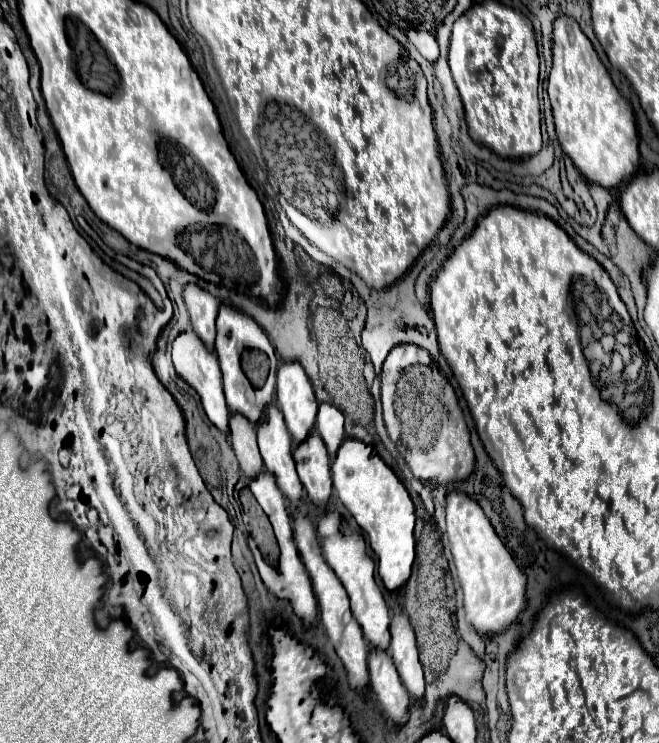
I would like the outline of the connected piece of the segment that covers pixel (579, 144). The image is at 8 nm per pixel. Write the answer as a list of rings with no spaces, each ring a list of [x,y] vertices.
[[[558,17],[554,21],[552,43],[554,63],[548,77],[548,95],[562,151],[590,183],[598,183],[606,189],[618,187],[636,171],[640,161],[632,107],[612,83],[606,67],[576,19]]]

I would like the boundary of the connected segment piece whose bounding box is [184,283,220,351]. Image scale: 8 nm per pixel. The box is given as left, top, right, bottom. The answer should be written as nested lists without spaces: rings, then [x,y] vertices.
[[[188,283],[184,287],[184,301],[186,301],[186,307],[188,307],[196,335],[208,345],[210,351],[214,351],[216,315],[218,315],[220,301],[194,283]]]

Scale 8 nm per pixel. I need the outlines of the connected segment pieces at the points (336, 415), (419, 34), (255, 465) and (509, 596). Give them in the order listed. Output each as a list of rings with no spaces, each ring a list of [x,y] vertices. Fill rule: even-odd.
[[[320,403],[316,417],[316,431],[324,439],[330,459],[336,457],[338,447],[344,441],[344,415],[330,403]]]
[[[408,31],[406,35],[424,59],[428,59],[432,63],[438,59],[438,43],[436,43],[432,33],[428,33],[428,31]]]
[[[240,413],[230,415],[230,443],[238,457],[240,471],[246,477],[256,477],[264,471],[264,461],[258,451],[256,443],[256,429],[254,425]]]
[[[450,491],[446,495],[446,525],[458,579],[464,591],[466,619],[480,635],[502,633],[518,619],[526,605],[524,573],[518,569],[504,543],[500,543],[500,537],[488,523],[484,511],[480,511],[480,505],[466,493]]]

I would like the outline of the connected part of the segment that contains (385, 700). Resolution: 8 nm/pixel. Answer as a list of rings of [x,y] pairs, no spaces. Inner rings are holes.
[[[370,649],[368,671],[370,671],[370,687],[384,713],[398,725],[406,723],[410,709],[410,695],[400,681],[400,675],[392,663],[390,653]]]

